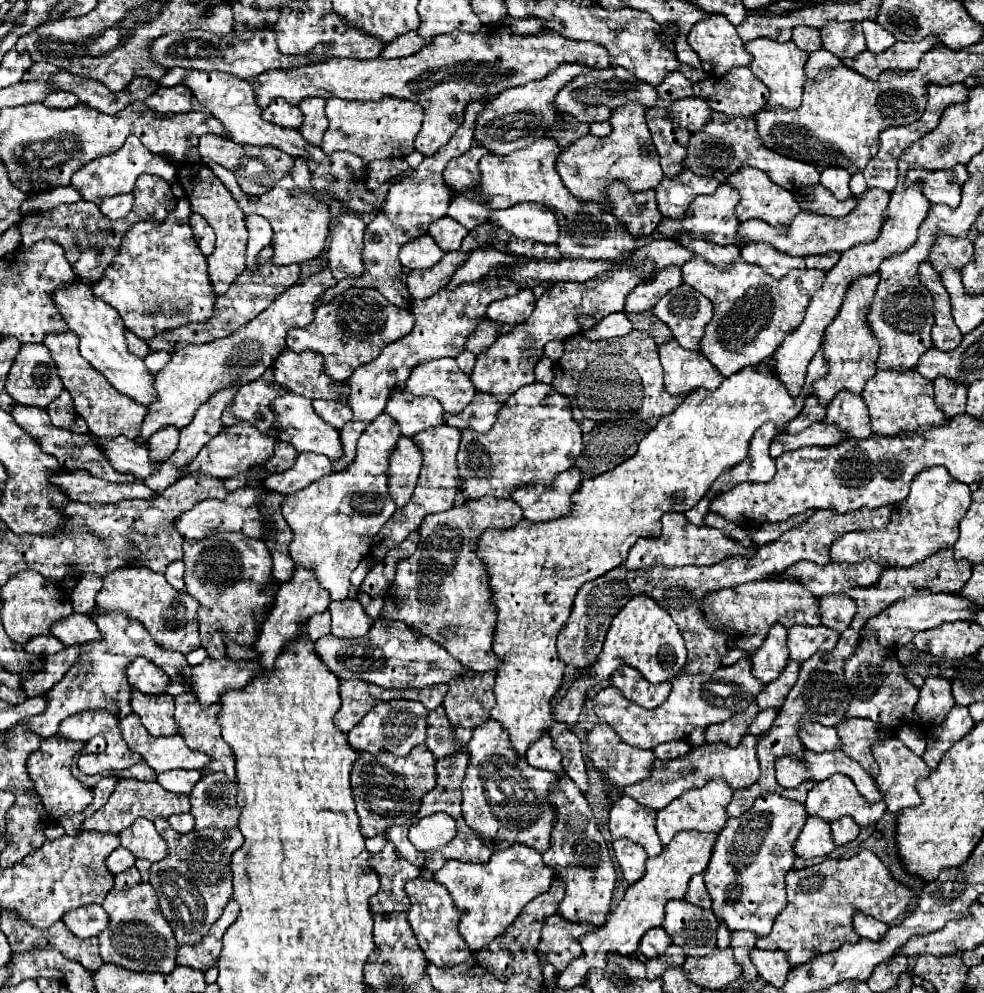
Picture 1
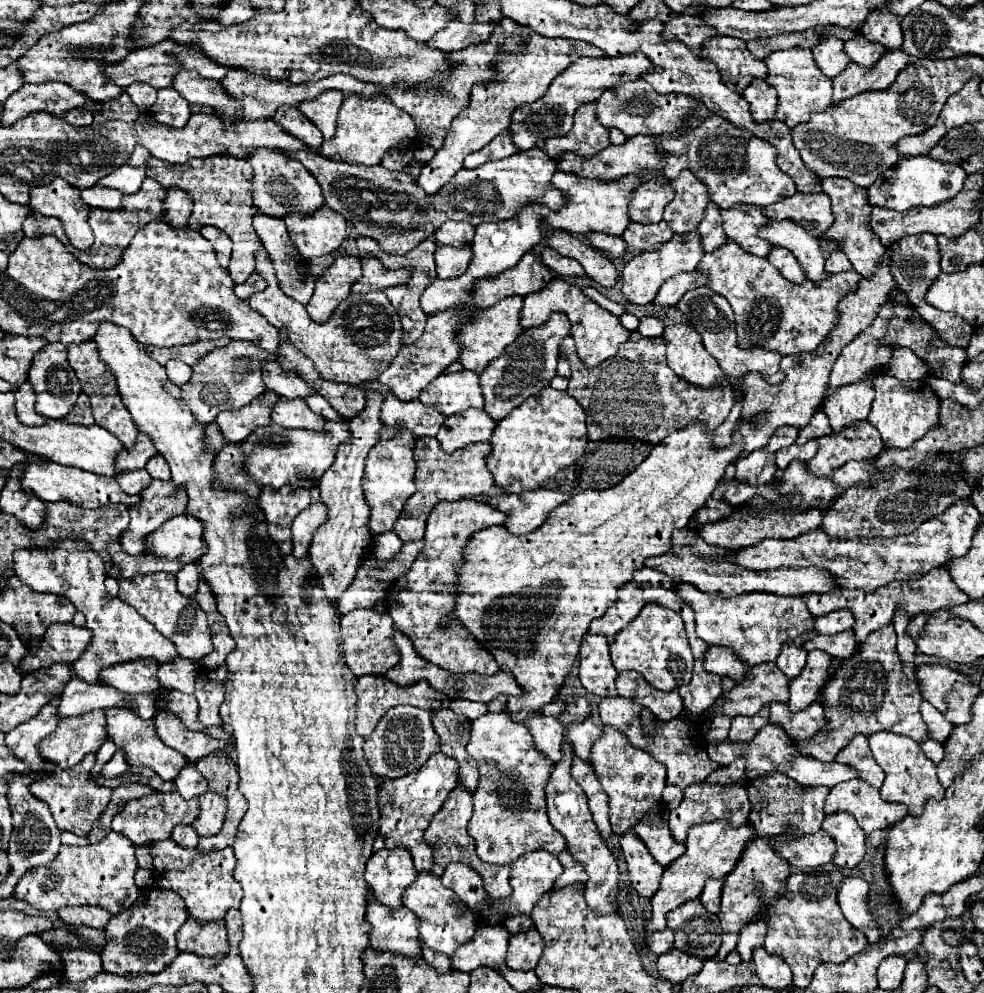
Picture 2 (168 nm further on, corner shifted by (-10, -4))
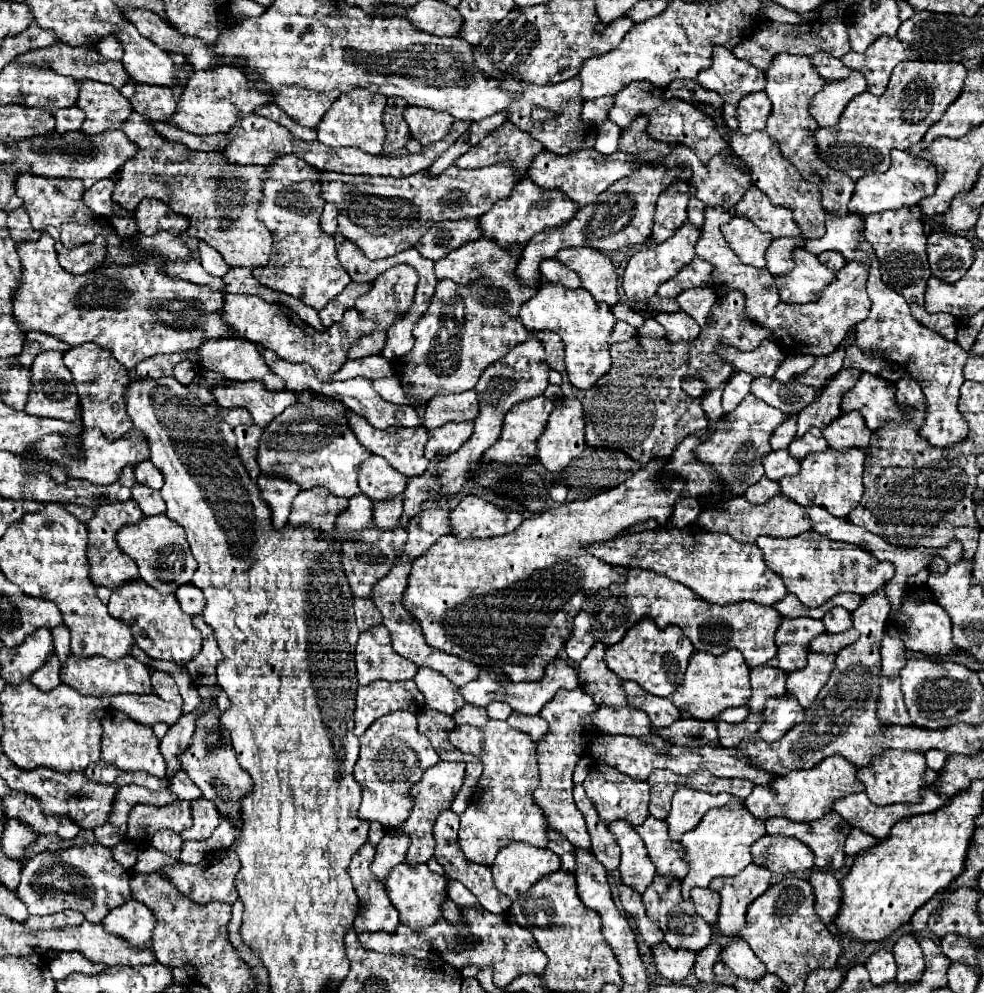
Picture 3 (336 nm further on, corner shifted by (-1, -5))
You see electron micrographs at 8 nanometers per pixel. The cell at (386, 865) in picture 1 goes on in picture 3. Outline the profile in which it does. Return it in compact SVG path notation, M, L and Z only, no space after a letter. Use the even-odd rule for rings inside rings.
M389 830L385 834L385 838L379 842L375 860L371 864L371 872L373 872L375 880L385 884L387 882L387 874L395 866L403 864L405 852L407 852L407 838L403 838L403 834L395 834L395 832Z

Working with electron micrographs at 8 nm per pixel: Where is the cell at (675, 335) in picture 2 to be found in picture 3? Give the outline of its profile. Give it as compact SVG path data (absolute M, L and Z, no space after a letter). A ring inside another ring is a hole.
M663 312L663 314L657 314L655 320L665 328L665 338L671 342L671 344L677 344L677 342L687 342L687 344L693 344L697 338L699 338L699 326L695 326L695 320L685 314L685 312Z

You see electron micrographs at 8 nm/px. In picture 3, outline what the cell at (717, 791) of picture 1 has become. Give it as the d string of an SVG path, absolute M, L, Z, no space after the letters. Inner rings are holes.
M681 786L671 800L671 810L665 820L669 826L671 840L679 842L687 830L691 830L699 824L699 820L705 816L707 810L723 808L729 802L743 804L745 800L739 800L733 794L707 794L707 792L699 792L699 790Z

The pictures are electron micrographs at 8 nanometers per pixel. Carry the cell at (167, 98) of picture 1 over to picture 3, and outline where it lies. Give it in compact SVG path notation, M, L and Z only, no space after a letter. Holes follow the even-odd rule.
M137 82L137 92L131 98L133 110L143 114L149 120L167 120L173 118L177 102L173 100L173 92L167 86L151 86Z

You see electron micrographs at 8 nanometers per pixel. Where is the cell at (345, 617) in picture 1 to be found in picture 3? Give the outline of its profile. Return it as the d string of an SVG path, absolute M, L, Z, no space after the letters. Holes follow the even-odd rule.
M383 624L371 626L359 634L355 664L359 684L369 684L373 680L411 680L417 672L413 662L407 662L391 648L389 630Z

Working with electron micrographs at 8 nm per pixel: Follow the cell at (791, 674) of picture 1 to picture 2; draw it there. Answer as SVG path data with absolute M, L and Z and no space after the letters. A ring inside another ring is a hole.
M810 651L804 671L796 679L790 679L788 707L792 711L800 711L816 703L820 689L830 677L830 669L832 669L832 659L828 657L828 653Z

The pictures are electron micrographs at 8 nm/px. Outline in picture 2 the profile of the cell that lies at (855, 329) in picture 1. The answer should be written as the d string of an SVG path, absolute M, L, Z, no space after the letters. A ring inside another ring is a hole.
M884 367L872 369L872 373L864 381L840 387L832 397L826 399L822 411L826 413L826 417L832 425L832 433L840 433L842 429L850 427L858 421L864 421L868 417L870 405L874 399L870 381L880 373L884 373Z

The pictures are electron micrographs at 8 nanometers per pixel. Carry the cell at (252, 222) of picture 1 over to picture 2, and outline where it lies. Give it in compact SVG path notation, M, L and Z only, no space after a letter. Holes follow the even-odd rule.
M260 249L260 253L256 255L256 269L262 273L268 287L262 293L248 297L248 305L256 309L262 317L266 317L268 323L272 323L274 327L286 329L290 343L294 343L302 353L306 353L314 361L314 367L320 371L322 379L350 385L378 379L400 351L402 345L400 319L382 291L370 291L366 295L350 293L350 297L338 305L332 319L318 325L308 317L304 305L292 301L280 291L274 265L264 249Z

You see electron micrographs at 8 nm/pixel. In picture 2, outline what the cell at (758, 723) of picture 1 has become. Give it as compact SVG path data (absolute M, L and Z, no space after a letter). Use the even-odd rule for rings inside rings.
M766 725L764 729L760 729L760 733L756 733L756 737L750 743L732 743L732 741L720 741L720 743L708 743L706 745L706 753L708 757L712 757L712 761L716 761L718 765L730 765L736 757L744 757L748 761L748 779L760 779L760 777L770 777L772 773L784 773L786 777L794 779L798 785L826 785L826 787L834 787L840 781L848 781L858 777L858 773L842 763L830 761L830 763L822 763L818 759L812 757L804 757L800 753L796 753L796 747L792 745L792 739L778 727L778 725Z

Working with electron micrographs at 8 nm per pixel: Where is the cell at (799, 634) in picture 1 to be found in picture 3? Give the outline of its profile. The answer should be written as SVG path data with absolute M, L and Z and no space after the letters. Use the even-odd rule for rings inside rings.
M851 628L847 632L839 632L839 634L827 634L825 632L825 634L811 640L809 650L811 652L823 652L823 654L837 654L841 648L855 642L857 636L859 634L855 634L855 628Z

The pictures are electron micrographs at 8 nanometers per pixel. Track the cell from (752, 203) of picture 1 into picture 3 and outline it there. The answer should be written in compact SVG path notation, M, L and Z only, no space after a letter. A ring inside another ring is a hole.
M805 248L793 250L793 262L795 267L789 274L783 274L783 278L777 278L777 288L787 304L805 304L815 302L819 298L821 290L835 278L831 270L827 270L819 258Z

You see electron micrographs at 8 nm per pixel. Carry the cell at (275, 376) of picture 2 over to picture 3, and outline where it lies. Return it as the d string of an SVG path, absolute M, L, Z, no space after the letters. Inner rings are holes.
M219 338L199 346L201 366L221 372L229 380L259 380L267 390L285 390L283 380L277 378L259 356L259 348L243 338Z

